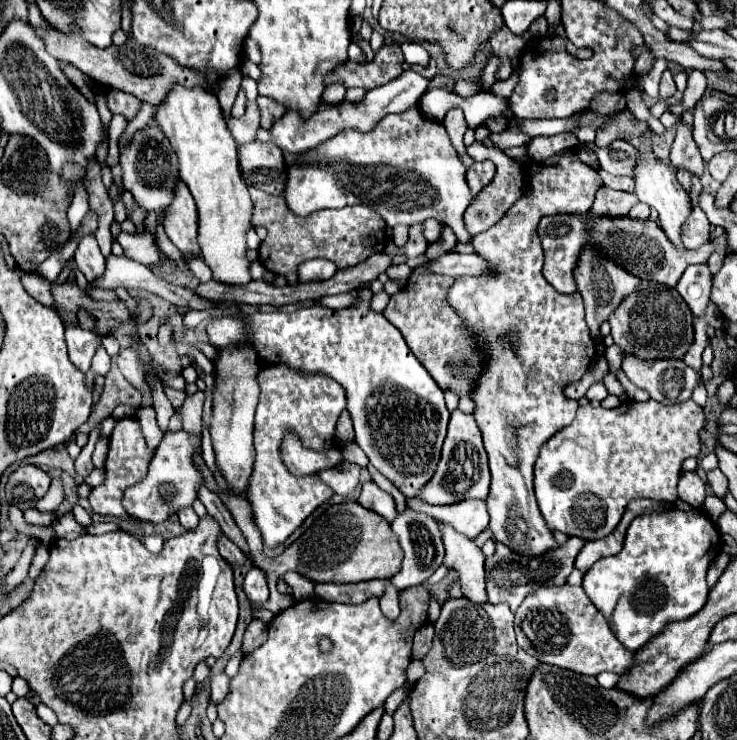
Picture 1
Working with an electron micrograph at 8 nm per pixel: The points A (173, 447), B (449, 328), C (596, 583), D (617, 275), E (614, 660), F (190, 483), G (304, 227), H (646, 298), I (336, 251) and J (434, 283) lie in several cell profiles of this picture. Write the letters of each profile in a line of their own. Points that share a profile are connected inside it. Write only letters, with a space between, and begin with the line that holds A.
A F
B J
C
D
E
G I
H

